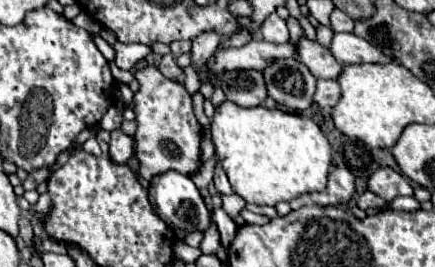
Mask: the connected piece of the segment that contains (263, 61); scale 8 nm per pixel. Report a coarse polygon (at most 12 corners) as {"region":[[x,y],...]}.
{"region":[[287,19],[283,45],[253,39],[241,49],[217,49],[211,69],[263,69],[275,59],[297,57],[305,31]]}

